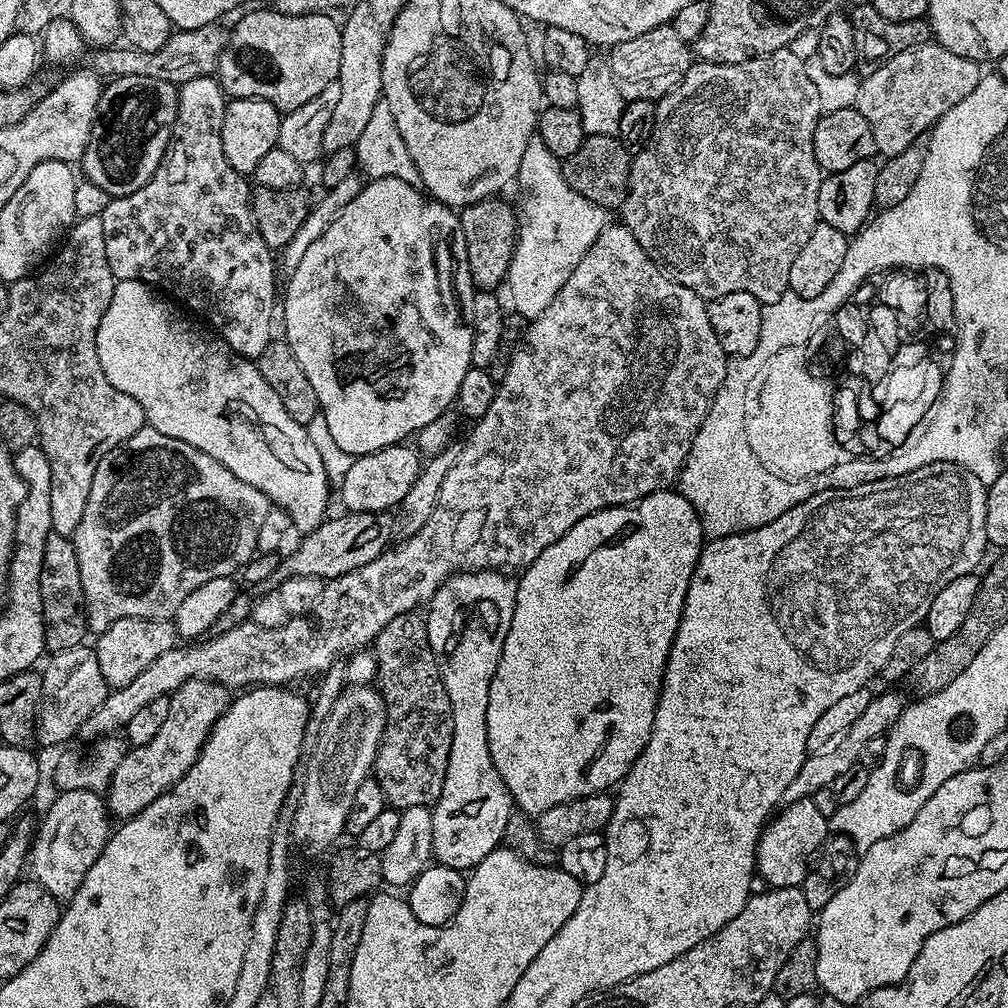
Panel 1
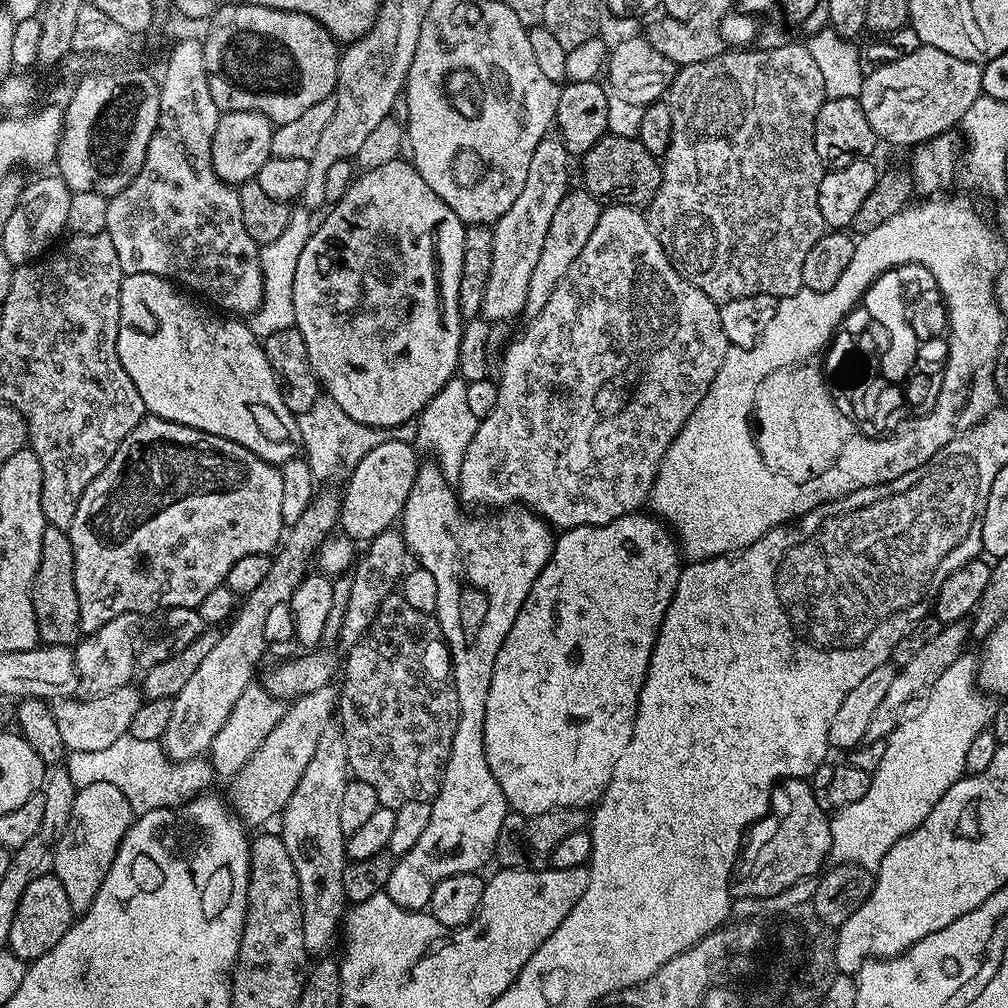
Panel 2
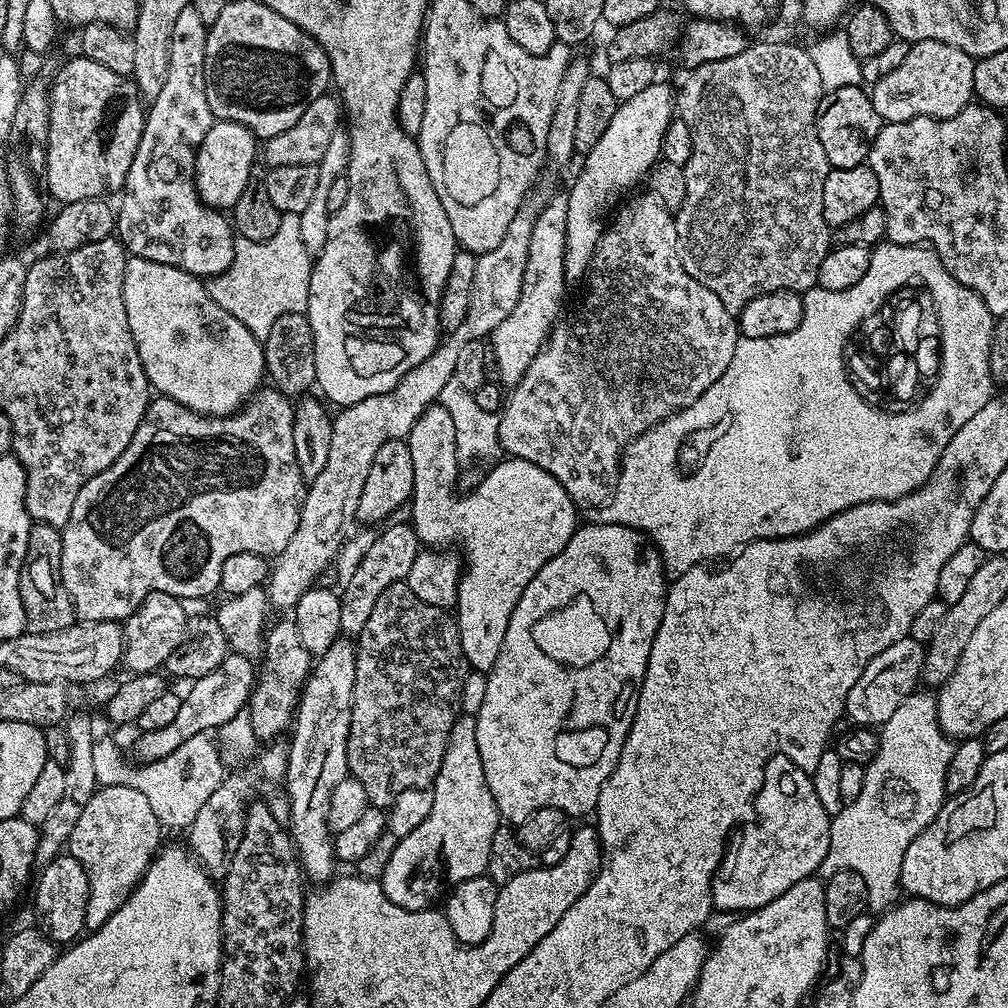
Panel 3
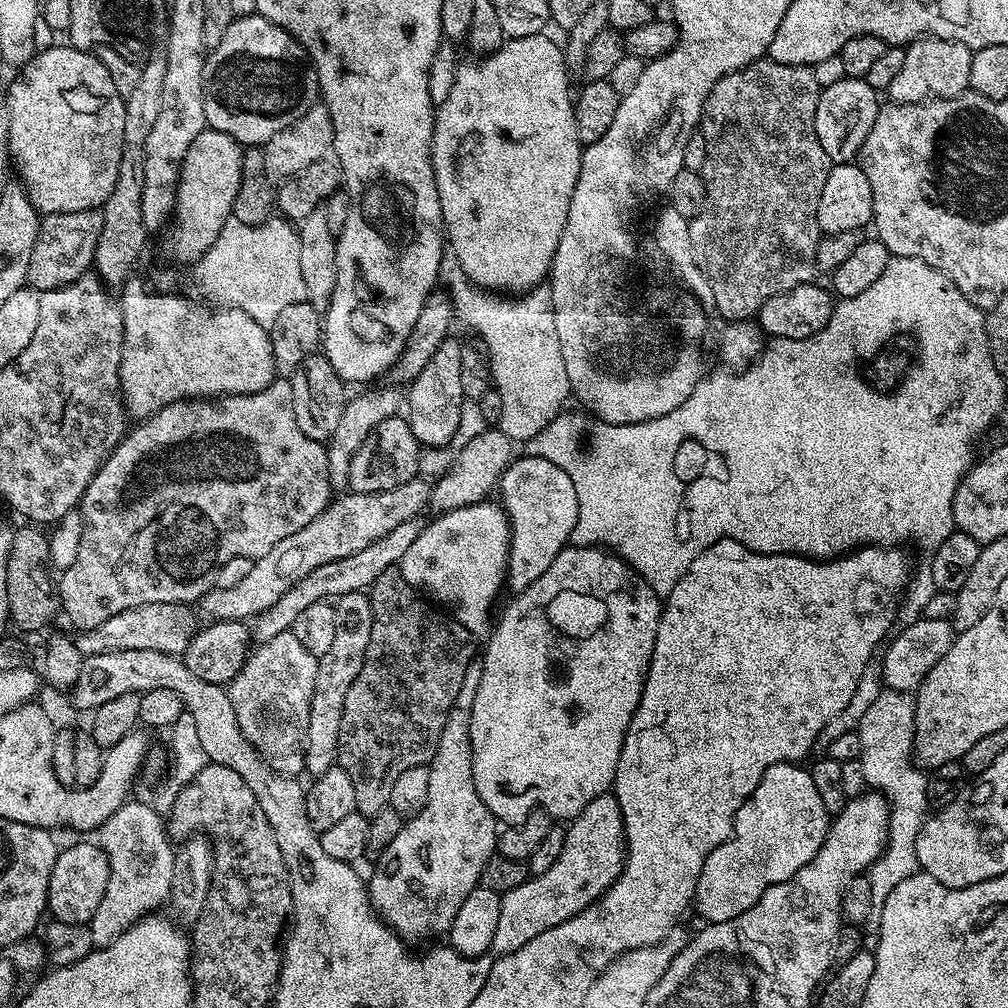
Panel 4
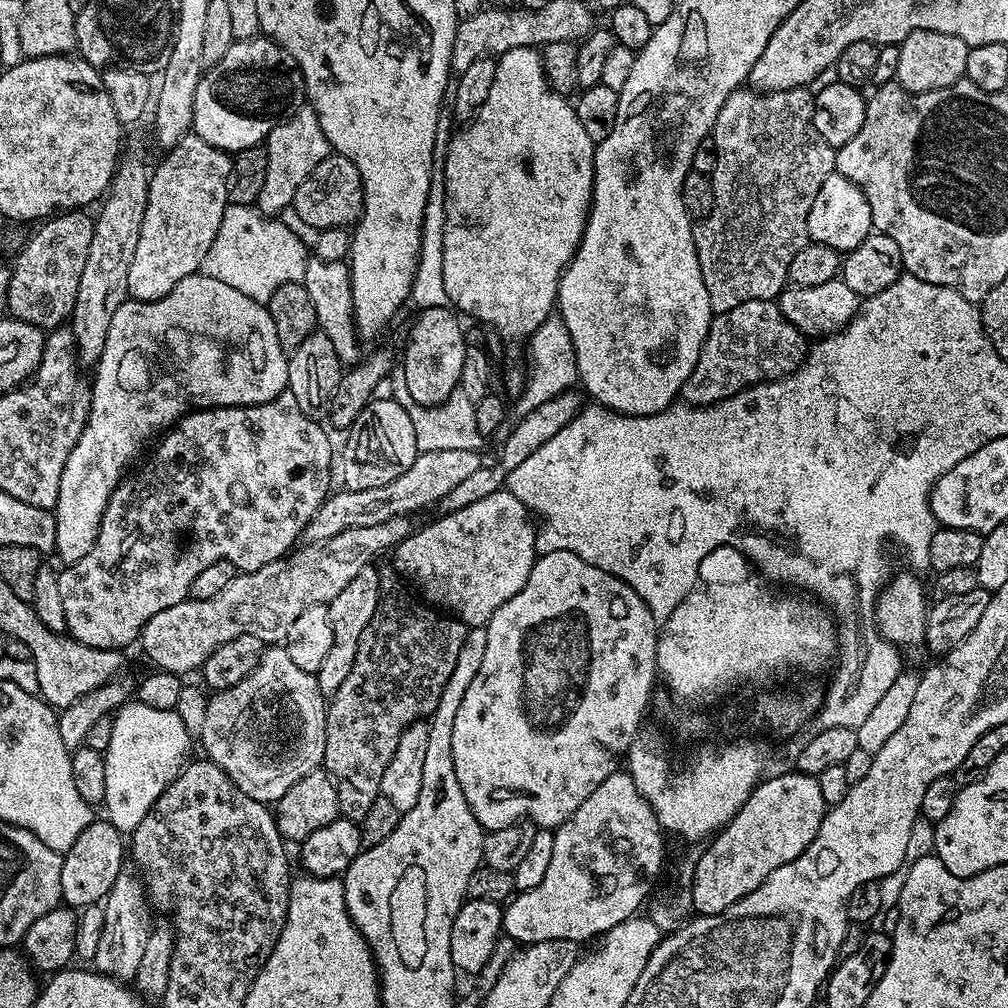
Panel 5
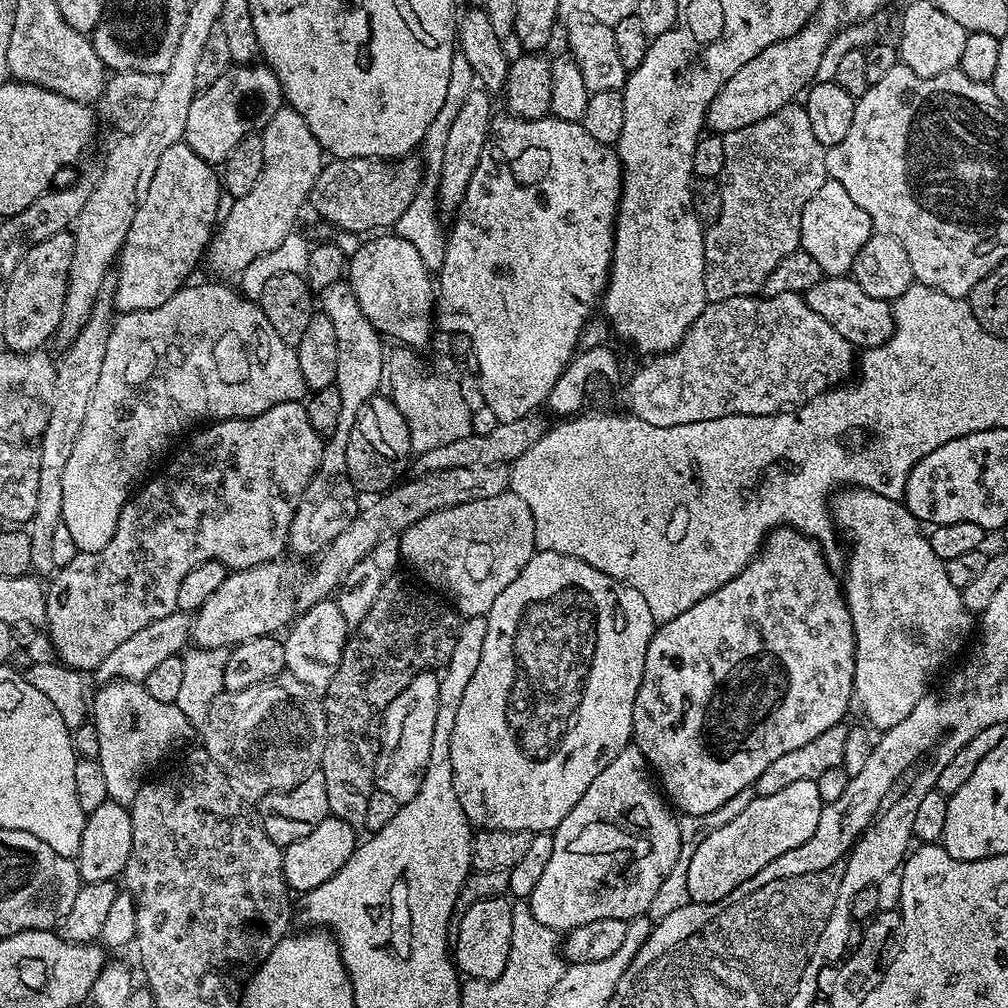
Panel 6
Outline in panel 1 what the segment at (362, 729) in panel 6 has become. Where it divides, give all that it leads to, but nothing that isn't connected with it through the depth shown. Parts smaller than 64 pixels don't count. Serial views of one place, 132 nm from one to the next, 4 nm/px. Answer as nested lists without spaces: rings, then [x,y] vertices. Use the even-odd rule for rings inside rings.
[[[407,612],[405,616],[394,618],[388,622],[383,630],[376,636],[374,641],[374,651],[376,653],[376,661],[378,662],[375,683],[378,685],[380,695],[384,697],[384,704],[388,707],[388,724],[384,728],[384,737],[380,740],[380,749],[376,755],[374,778],[382,786],[385,801],[397,810],[401,808],[409,808],[410,806],[435,805],[436,800],[442,794],[442,782],[446,782],[446,766],[448,765],[448,759],[450,758],[450,742],[454,738],[454,718],[452,717],[452,711],[450,710],[450,698],[446,694],[446,686],[440,677],[440,662],[430,646],[428,625],[425,617],[416,612]]]

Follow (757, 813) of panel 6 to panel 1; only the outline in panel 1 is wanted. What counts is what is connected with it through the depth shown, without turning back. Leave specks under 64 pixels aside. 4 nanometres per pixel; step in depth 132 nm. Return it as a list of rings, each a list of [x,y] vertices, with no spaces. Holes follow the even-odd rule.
[[[810,798],[784,804],[769,819],[760,834],[760,841],[756,847],[756,872],[759,879],[761,876],[766,882],[765,885],[774,888],[801,887],[808,873],[810,861],[821,851],[820,843],[827,836],[830,836],[829,817],[823,816]]]

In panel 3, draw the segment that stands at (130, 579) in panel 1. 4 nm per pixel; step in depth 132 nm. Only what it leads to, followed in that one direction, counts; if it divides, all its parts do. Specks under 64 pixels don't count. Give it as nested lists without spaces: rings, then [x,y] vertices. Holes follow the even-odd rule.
[[[272,386],[257,391],[239,412],[231,416],[203,416],[200,412],[174,402],[169,396],[157,395],[149,403],[138,430],[134,430],[134,438],[130,438],[130,446],[122,450],[120,457],[111,466],[94,478],[90,478],[90,482],[86,482],[82,490],[78,490],[74,510],[70,510],[70,522],[66,522],[62,529],[60,582],[66,594],[70,594],[77,617],[89,624],[103,620],[124,622],[138,610],[140,603],[152,591],[160,591],[184,602],[208,598],[212,591],[215,593],[219,589],[222,562],[226,562],[230,554],[249,552],[265,558],[275,558],[282,550],[286,550],[286,542],[290,542],[290,538],[294,538],[294,530],[298,530],[306,491],[306,481],[298,466],[298,458],[294,450],[293,411],[293,401]]]

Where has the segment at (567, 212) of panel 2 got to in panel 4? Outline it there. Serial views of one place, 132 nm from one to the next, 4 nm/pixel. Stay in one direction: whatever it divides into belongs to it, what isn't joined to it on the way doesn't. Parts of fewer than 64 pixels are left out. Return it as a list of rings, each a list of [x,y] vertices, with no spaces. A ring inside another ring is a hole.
[[[445,247],[439,263],[438,282],[452,297],[455,319],[472,328],[485,344],[495,391],[502,394],[502,418],[498,427],[514,442],[527,442],[563,411],[564,402],[571,395],[566,362],[555,329],[553,294],[546,284],[516,297],[481,292],[473,286],[450,247]]]

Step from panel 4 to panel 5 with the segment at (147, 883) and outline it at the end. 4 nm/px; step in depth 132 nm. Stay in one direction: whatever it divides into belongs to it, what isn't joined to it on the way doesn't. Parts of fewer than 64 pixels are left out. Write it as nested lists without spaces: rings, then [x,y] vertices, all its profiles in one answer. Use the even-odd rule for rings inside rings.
[[[125,870],[118,874],[114,886],[108,892],[103,901],[104,921],[102,922],[102,938],[98,938],[98,946],[91,963],[95,971],[104,973],[105,976],[112,976],[115,980],[121,982],[132,982],[135,978],[135,971],[138,970],[138,964],[145,953],[146,940],[150,929],[154,924],[153,918],[148,917],[150,913],[150,901],[147,892],[144,891],[144,881],[139,875]]]

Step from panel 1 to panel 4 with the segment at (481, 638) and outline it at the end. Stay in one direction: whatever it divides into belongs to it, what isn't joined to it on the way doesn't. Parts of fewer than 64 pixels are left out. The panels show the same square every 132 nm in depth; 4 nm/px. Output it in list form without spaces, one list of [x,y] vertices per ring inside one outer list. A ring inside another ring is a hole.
[[[455,339],[444,340],[438,350],[434,353],[434,358],[430,358],[430,363],[418,374],[418,378],[413,380],[406,392],[406,419],[410,430],[414,430],[414,438],[422,446],[429,449],[440,449],[449,445],[455,438],[455,432],[459,426],[460,408],[465,404],[464,391],[462,390],[462,348],[456,345]],[[521,455],[522,458],[513,459],[508,468],[501,475],[498,483],[499,503],[502,505],[505,514],[508,516],[508,525],[512,527],[512,537],[510,538],[510,550],[508,551],[508,560],[544,560],[545,570],[550,570],[550,562],[554,562],[554,558],[558,558],[558,554],[569,547],[572,539],[572,531],[578,522],[578,494],[574,494],[574,482],[570,482],[570,474],[566,474],[566,470],[562,470],[562,466],[554,466],[554,462],[550,462],[541,456]],[[449,726],[442,730],[438,750],[427,767],[430,770],[430,798],[426,798],[422,814],[405,819],[402,830],[398,830],[398,838],[386,846],[380,859],[375,861],[372,877],[369,875],[366,880],[368,897],[376,915],[405,942],[432,942],[435,936],[447,934],[454,922],[454,914],[458,914],[458,906],[466,902],[466,894],[477,888],[486,862],[496,852],[498,821],[486,802],[478,798],[474,786],[472,743],[467,726]]]

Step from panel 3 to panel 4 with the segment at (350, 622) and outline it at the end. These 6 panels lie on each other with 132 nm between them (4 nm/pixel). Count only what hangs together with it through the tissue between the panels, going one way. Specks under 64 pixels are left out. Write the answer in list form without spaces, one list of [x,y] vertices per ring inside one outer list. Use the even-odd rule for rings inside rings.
[[[490,426],[473,440],[470,440],[464,447],[457,449],[452,463],[445,473],[441,474],[435,479],[431,490],[429,491],[429,509],[433,513],[440,514],[450,512],[454,509],[460,509],[462,506],[468,506],[472,504],[478,504],[485,501],[489,496],[488,493],[493,493],[493,490],[497,487],[500,481],[501,475],[511,464],[515,453],[514,441],[498,427]]]

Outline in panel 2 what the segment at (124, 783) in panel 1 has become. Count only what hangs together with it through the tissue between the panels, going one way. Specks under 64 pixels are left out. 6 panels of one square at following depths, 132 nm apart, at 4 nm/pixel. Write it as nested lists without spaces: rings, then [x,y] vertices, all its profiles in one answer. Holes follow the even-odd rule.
[[[316,494],[313,495],[310,506],[306,506],[306,514],[302,514],[302,518],[298,518],[298,522],[287,529],[286,539],[275,553],[270,566],[270,574],[266,574],[266,582],[262,582],[262,586],[258,586],[258,590],[249,596],[243,597],[241,604],[244,605],[241,606],[240,613],[238,608],[231,617],[232,625],[220,632],[218,642],[214,642],[214,650],[206,654],[206,659],[198,665],[198,670],[194,670],[190,682],[186,682],[186,686],[182,686],[182,690],[178,690],[178,694],[172,697],[170,723],[166,725],[162,741],[163,755],[169,761],[203,757],[209,751],[214,736],[230,716],[235,702],[246,686],[253,683],[256,663],[263,658],[264,652],[266,656],[266,617],[270,610],[274,610],[274,606],[291,601],[294,590],[304,581],[309,571],[308,559],[317,555],[318,549],[337,527],[339,519],[340,500]]]

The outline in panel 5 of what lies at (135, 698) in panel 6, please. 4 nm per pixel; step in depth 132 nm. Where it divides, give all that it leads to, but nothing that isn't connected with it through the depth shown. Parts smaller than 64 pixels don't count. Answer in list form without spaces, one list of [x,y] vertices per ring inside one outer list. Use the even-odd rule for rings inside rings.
[[[129,702],[120,705],[120,707],[116,709],[113,717],[110,746],[106,746],[106,750],[104,751],[104,761],[106,762],[106,794],[104,795],[102,808],[103,811],[108,811],[105,812],[106,819],[120,832],[131,834],[138,826],[138,822],[142,822],[142,818],[146,818],[146,814],[150,814],[150,806],[154,806],[154,802],[158,802],[158,798],[162,798],[166,786],[170,786],[170,782],[174,782],[174,778],[178,778],[180,771],[190,763],[188,751],[191,750],[192,744],[194,748],[193,733],[186,726],[186,722],[182,722],[182,718],[180,718],[178,713],[174,710],[153,710],[150,706],[146,706],[139,702]]]

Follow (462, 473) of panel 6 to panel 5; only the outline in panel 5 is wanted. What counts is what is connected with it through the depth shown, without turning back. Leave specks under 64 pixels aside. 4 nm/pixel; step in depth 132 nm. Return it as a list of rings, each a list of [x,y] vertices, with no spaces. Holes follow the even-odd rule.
[[[395,516],[386,522],[378,522],[378,526],[358,526],[350,530],[344,530],[334,538],[323,542],[312,542],[303,548],[297,547],[295,551],[283,560],[275,560],[262,570],[253,572],[240,572],[234,582],[230,582],[214,598],[202,598],[193,600],[191,598],[178,602],[178,606],[170,606],[170,610],[162,610],[146,622],[146,626],[140,631],[139,647],[144,647],[144,652],[153,660],[155,667],[161,672],[175,672],[185,674],[203,669],[206,658],[222,646],[222,642],[230,642],[242,634],[254,634],[254,638],[264,641],[265,645],[276,646],[287,640],[290,626],[294,626],[294,618],[302,614],[302,610],[310,610],[310,606],[329,604],[350,582],[350,578],[358,575],[358,570],[369,567],[375,556],[380,556],[384,551],[395,549],[401,544],[412,531],[409,517]]]

